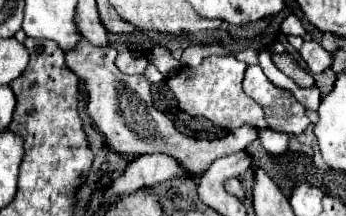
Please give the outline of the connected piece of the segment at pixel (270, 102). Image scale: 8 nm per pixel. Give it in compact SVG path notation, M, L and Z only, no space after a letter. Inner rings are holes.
M260 65L246 69L244 93L262 105L262 109L266 111L268 127L274 131L300 135L310 125L306 109L294 99L292 93L274 87Z

